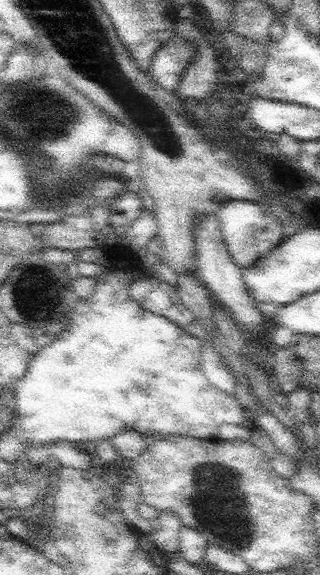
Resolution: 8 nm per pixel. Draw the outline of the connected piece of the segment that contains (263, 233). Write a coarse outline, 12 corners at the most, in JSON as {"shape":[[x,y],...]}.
{"shape":[[221,206],[222,236],[242,270],[285,240],[271,208]]}

